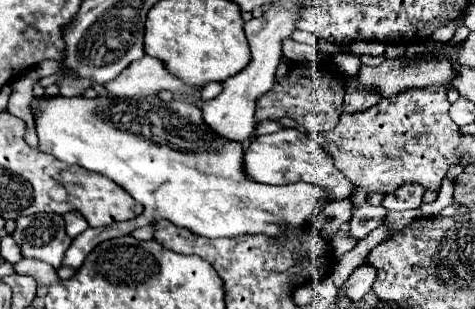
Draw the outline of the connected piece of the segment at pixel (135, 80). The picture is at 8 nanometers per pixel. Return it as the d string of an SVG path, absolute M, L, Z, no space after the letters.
M149 55L125 67L125 71L117 75L117 79L105 83L107 95L115 99L157 95L163 89L171 91L177 97L189 97L201 91L201 87L189 87L187 83L181 83L181 79L177 79L175 75L171 75L171 71L167 71L165 63Z

